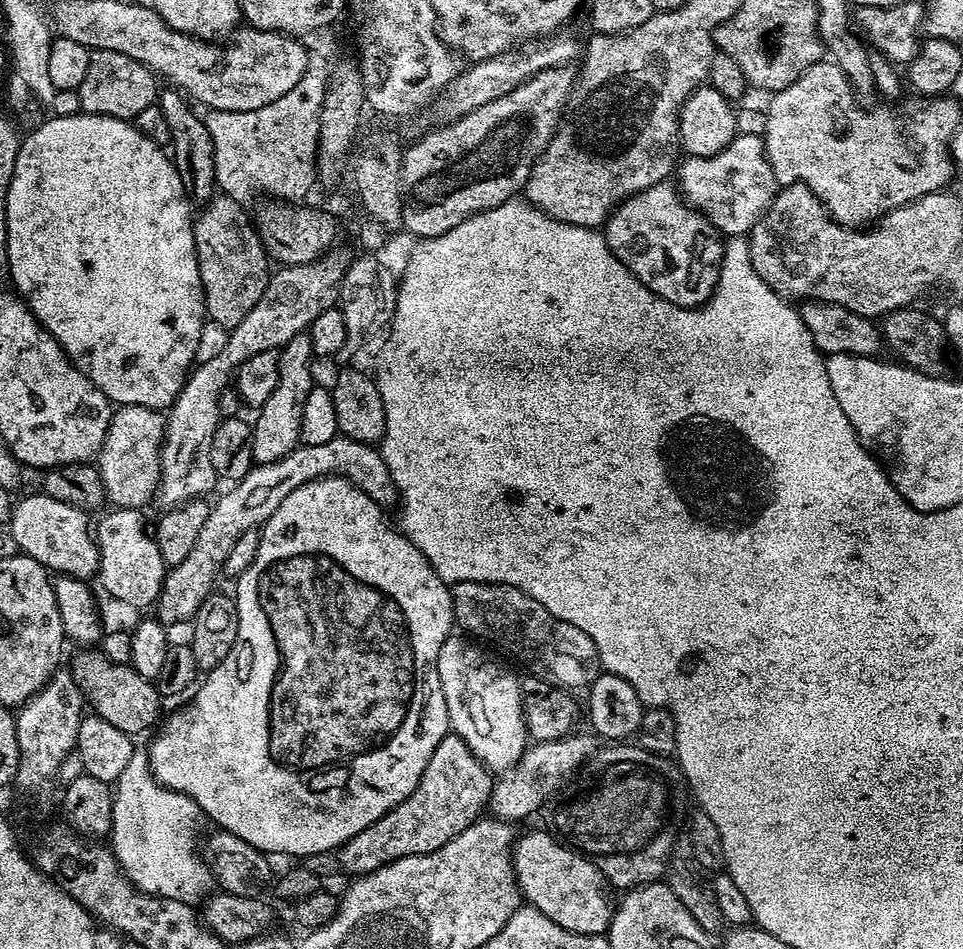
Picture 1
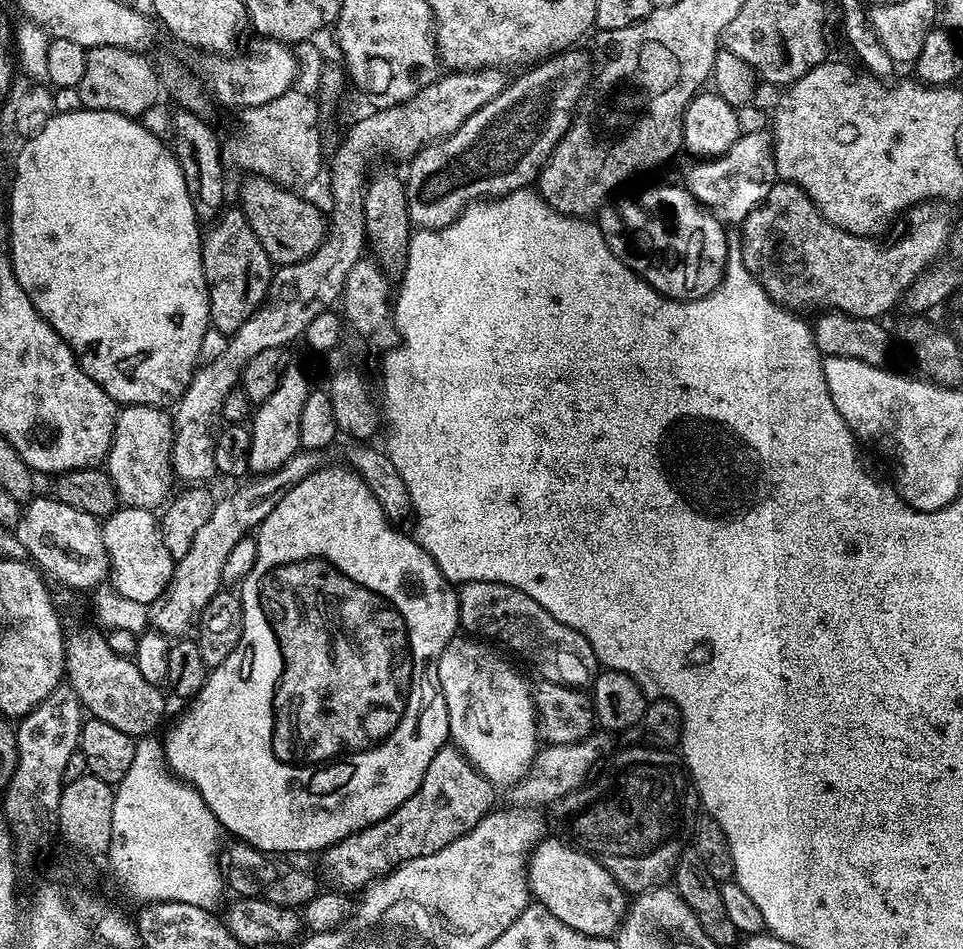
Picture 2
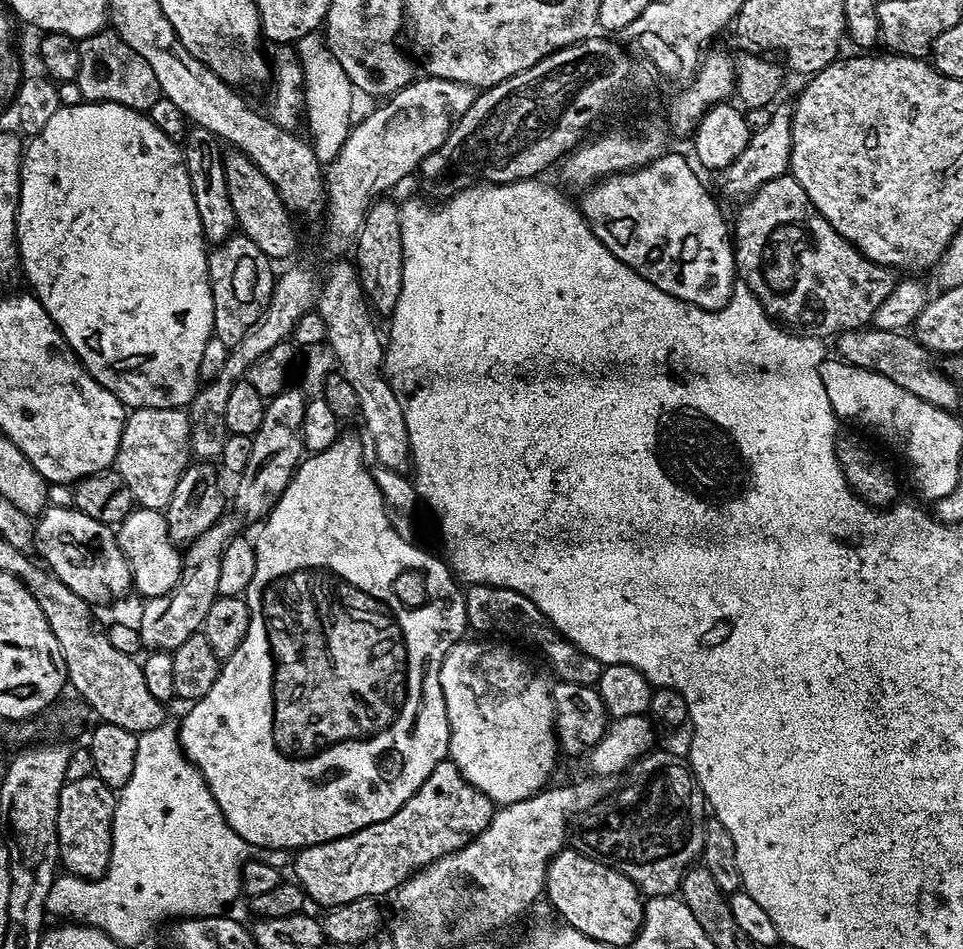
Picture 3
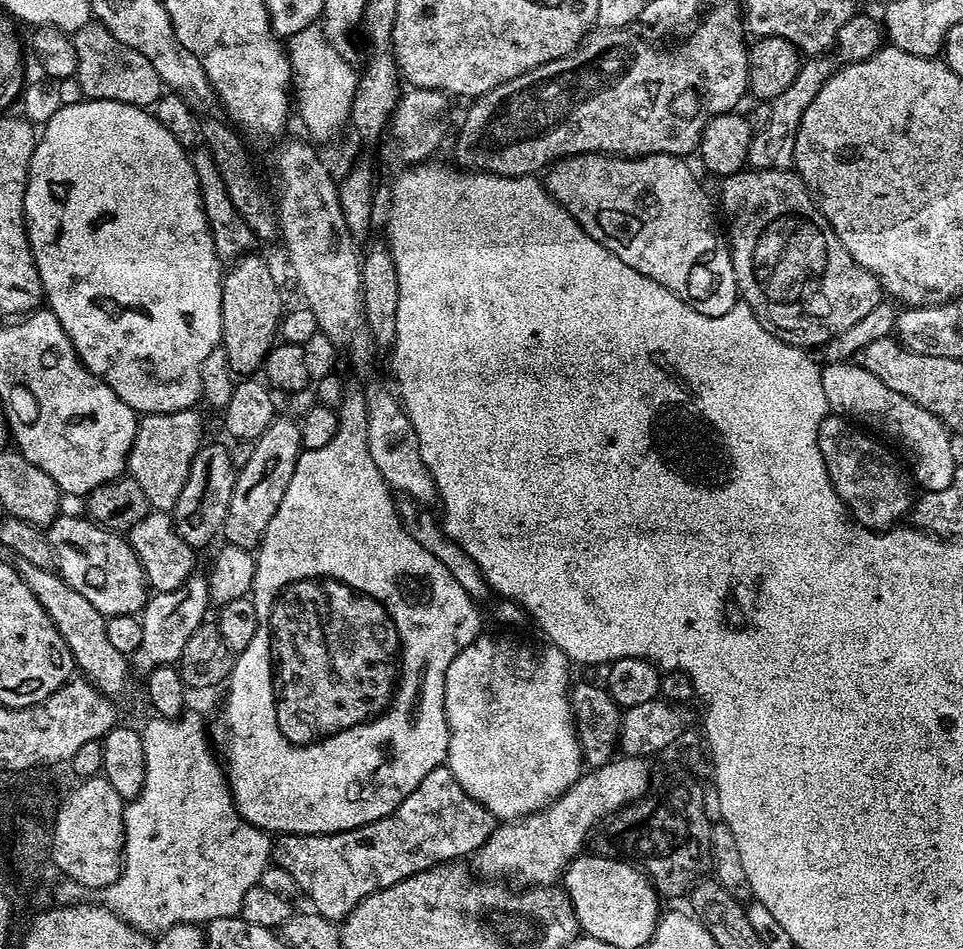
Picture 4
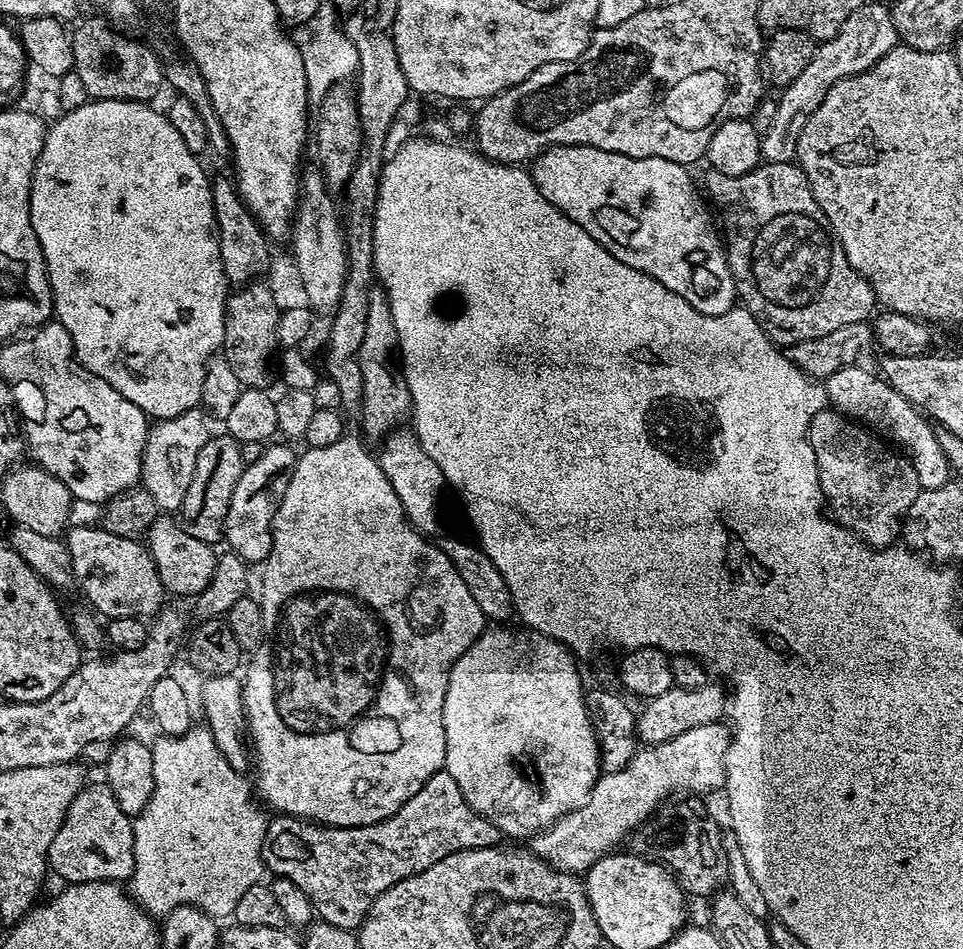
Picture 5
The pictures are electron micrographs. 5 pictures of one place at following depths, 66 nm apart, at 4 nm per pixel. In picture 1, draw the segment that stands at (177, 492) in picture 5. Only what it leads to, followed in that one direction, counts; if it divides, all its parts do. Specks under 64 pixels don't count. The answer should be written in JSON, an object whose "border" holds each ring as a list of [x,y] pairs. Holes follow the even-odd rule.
{"border":[[[122,404],[113,411],[112,421],[106,430],[106,438],[104,445],[100,447],[100,455],[98,457],[98,467],[100,470],[100,477],[104,483],[104,495],[107,503],[112,508],[135,508],[137,510],[143,509],[143,504],[148,504],[157,495],[160,486],[160,447],[164,444],[164,425],[166,423],[166,416],[163,411],[155,408],[147,408],[146,406],[138,406],[137,404]]]}

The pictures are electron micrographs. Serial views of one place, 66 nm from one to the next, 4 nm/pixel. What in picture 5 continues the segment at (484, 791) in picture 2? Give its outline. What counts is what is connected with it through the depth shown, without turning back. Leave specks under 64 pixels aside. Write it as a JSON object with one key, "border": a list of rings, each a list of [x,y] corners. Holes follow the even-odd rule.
{"border":[[[441,770],[390,818],[366,826],[331,828],[299,816],[273,815],[260,853],[273,877],[290,878],[312,899],[315,915],[323,923],[356,930],[368,907],[390,886],[434,866],[446,854],[467,848],[495,848],[501,840],[494,822],[479,816],[462,798],[458,782],[447,770]]]}

